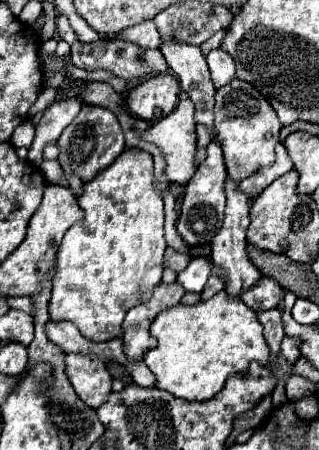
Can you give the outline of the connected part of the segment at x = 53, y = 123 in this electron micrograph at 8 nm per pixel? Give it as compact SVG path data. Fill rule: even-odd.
M65 98L65 100L57 100L55 104L51 104L47 108L43 118L35 126L35 140L29 146L29 154L27 154L29 164L33 164L33 166L41 164L43 148L47 144L53 144L59 140L61 132L71 124L75 114L79 114L81 104L83 102L79 98Z

